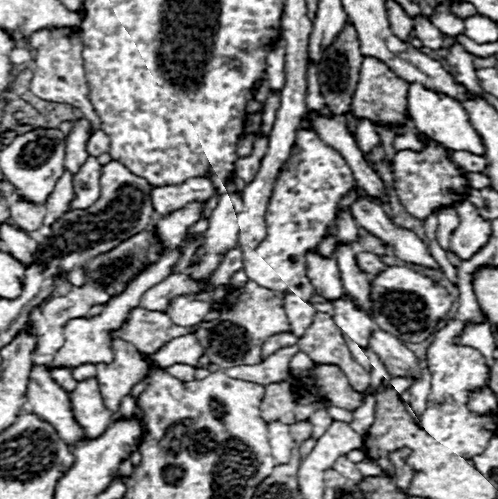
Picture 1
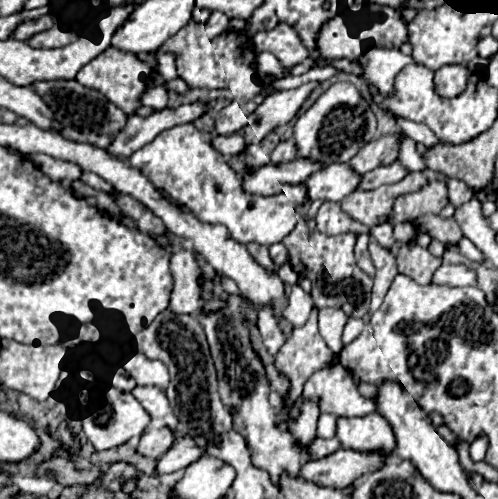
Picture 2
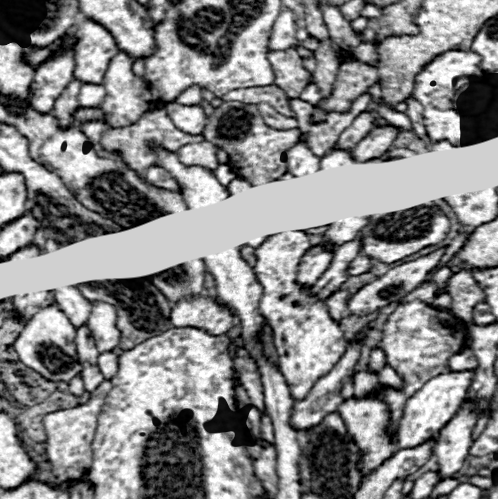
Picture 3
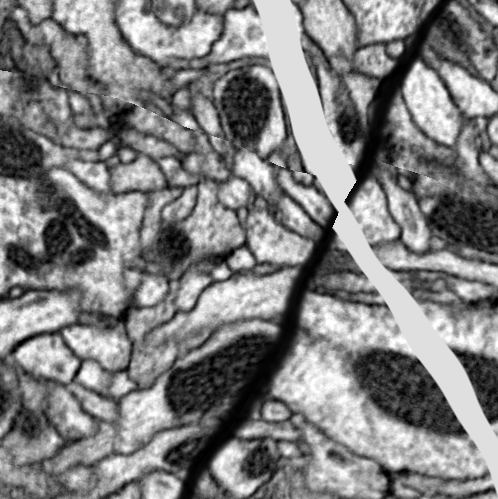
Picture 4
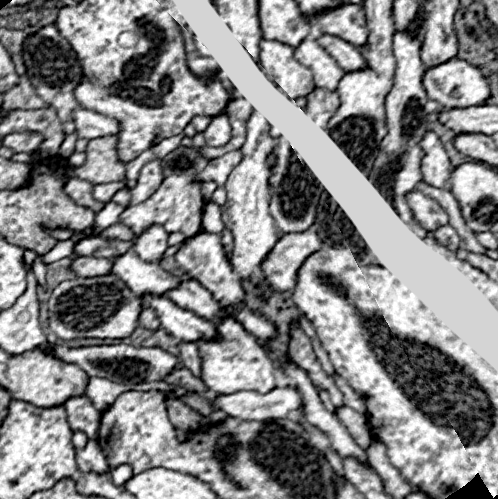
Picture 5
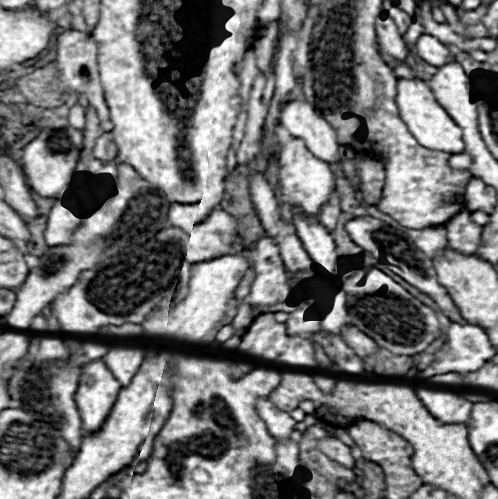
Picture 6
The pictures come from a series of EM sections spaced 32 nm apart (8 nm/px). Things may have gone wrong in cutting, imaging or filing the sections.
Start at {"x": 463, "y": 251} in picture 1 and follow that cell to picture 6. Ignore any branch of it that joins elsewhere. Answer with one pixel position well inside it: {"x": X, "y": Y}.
{"x": 462, "y": 234}

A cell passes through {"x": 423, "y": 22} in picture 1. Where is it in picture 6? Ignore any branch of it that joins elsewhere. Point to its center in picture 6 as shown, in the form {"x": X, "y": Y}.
{"x": 431, "y": 51}

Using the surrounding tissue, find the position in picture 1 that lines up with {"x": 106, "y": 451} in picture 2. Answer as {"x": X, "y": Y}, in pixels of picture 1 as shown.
{"x": 0, "y": 164}

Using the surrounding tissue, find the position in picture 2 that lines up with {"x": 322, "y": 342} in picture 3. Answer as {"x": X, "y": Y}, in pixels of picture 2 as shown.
{"x": 182, "y": 147}

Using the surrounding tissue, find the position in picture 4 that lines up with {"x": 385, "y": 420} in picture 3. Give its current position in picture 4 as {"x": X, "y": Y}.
{"x": 419, "y": 150}

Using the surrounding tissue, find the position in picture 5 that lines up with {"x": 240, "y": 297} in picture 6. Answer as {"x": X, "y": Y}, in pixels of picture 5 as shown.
{"x": 225, "y": 235}

